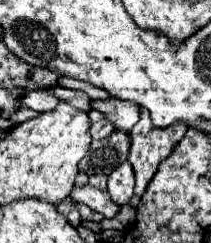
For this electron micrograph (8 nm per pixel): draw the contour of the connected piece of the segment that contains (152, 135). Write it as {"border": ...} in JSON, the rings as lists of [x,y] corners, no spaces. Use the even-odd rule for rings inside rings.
{"border":[[[146,108],[140,110],[140,120],[132,128],[132,148],[128,162],[136,174],[136,194],[142,196],[154,178],[158,166],[172,154],[174,146],[184,138],[186,124],[174,124],[170,128],[154,128]]]}

